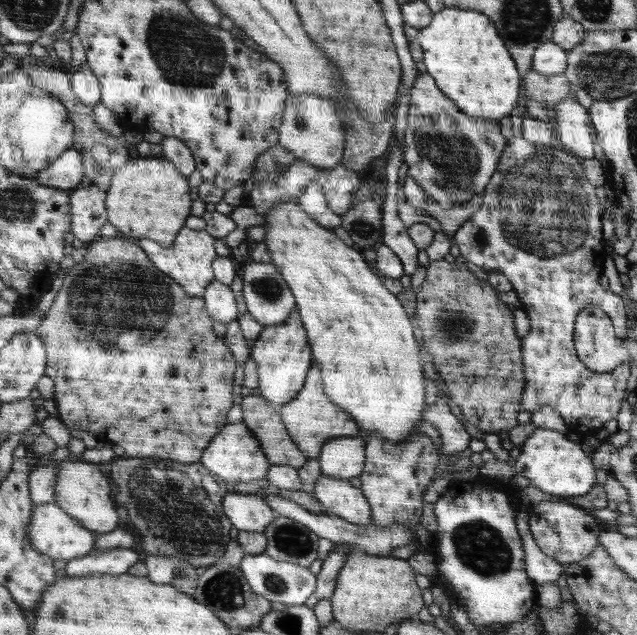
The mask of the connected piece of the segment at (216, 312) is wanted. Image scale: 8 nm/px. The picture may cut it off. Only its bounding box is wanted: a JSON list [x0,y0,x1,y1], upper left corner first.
[205,280,239,324]

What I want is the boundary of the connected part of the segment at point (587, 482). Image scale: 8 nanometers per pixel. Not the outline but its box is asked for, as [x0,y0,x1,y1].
[514,429,596,496]

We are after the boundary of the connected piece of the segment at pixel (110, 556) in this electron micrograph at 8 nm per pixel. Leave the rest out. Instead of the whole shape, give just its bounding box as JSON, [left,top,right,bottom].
[68,548,144,576]

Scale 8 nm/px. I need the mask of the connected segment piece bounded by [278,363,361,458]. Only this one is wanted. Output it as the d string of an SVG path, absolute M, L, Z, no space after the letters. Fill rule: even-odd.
M314 363L314 370L310 370L310 382L305 382L306 390L298 394L298 398L290 402L290 406L279 406L278 411L281 413L281 419L292 436L292 440L297 446L305 451L309 458L320 457L321 450L324 446L339 437L359 437L360 428L357 423L349 416L346 410L340 410L340 406L332 403L328 396L322 390L320 368Z

